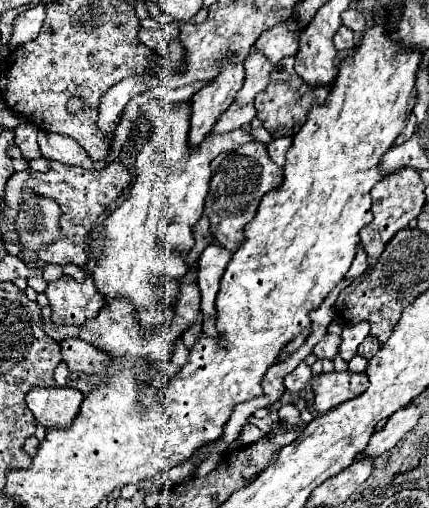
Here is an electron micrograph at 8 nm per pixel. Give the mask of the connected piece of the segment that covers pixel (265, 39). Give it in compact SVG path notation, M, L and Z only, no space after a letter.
M285 20L275 28L269 28L251 46L251 52L263 52L273 64L277 64L285 56L295 56L297 50L299 50L299 30L295 30L295 24L291 20Z

